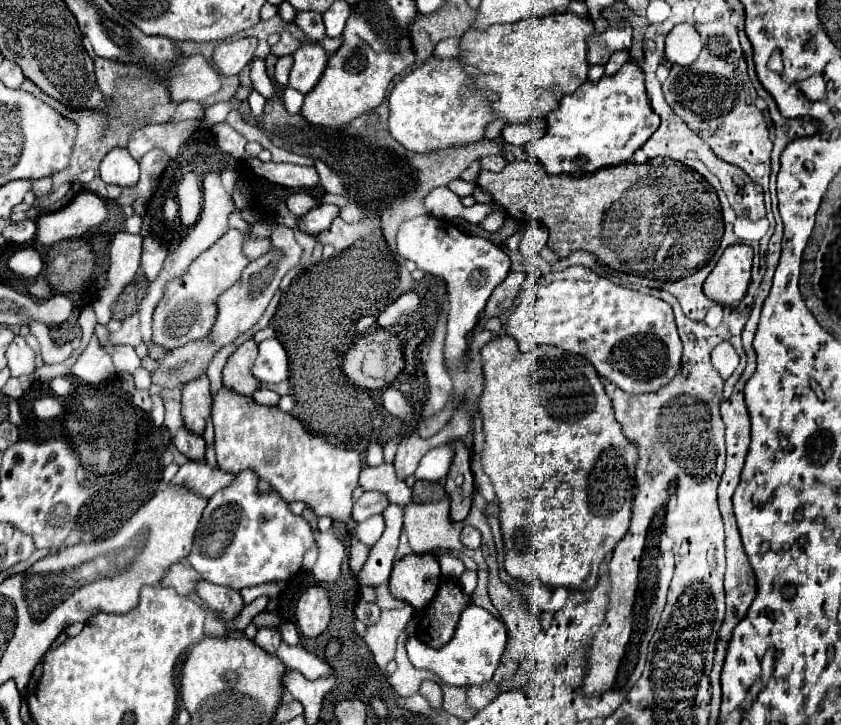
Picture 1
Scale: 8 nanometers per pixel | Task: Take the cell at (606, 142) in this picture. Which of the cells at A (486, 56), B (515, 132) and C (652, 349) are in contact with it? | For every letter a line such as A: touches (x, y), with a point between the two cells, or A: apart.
A: touches (563, 96)
B: touches (543, 134)
C: apart

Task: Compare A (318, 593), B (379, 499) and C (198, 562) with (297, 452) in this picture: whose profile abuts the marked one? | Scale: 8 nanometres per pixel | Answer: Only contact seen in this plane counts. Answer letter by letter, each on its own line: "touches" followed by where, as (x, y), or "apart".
A: apart
B: touches (351, 508)
C: touches (250, 470)

